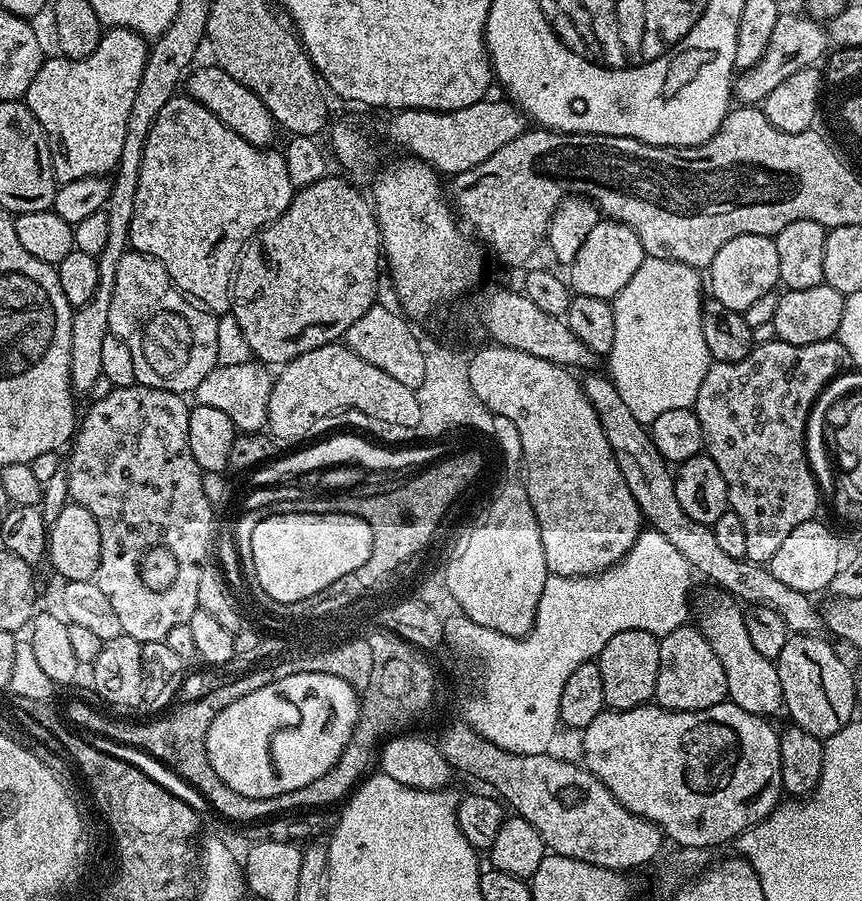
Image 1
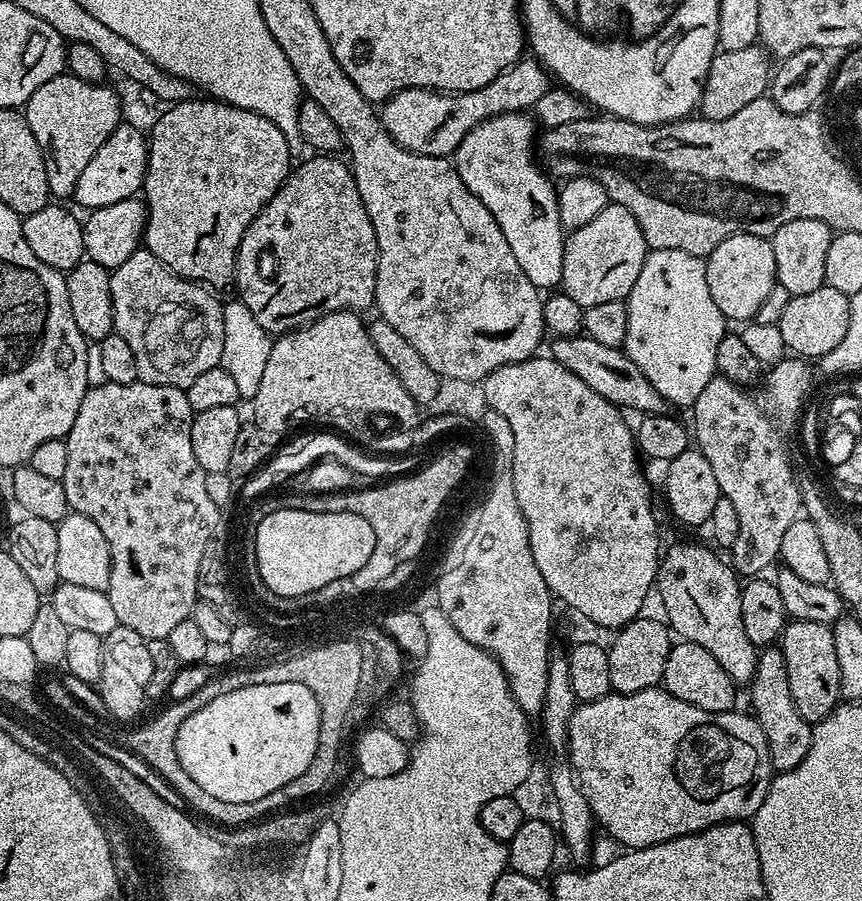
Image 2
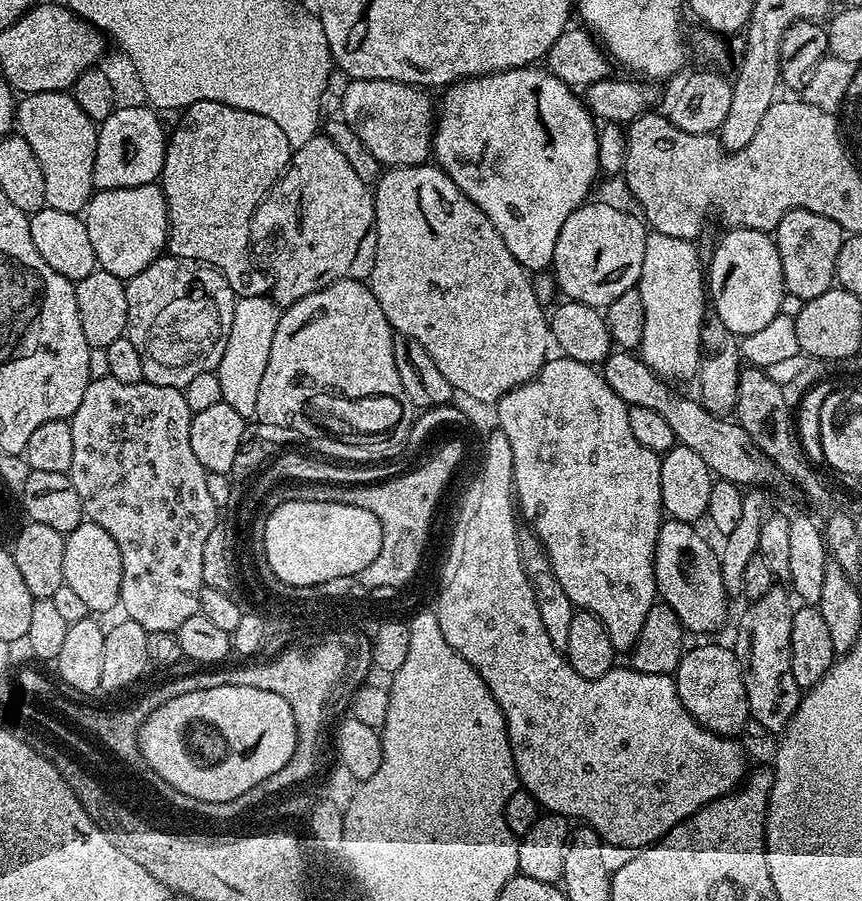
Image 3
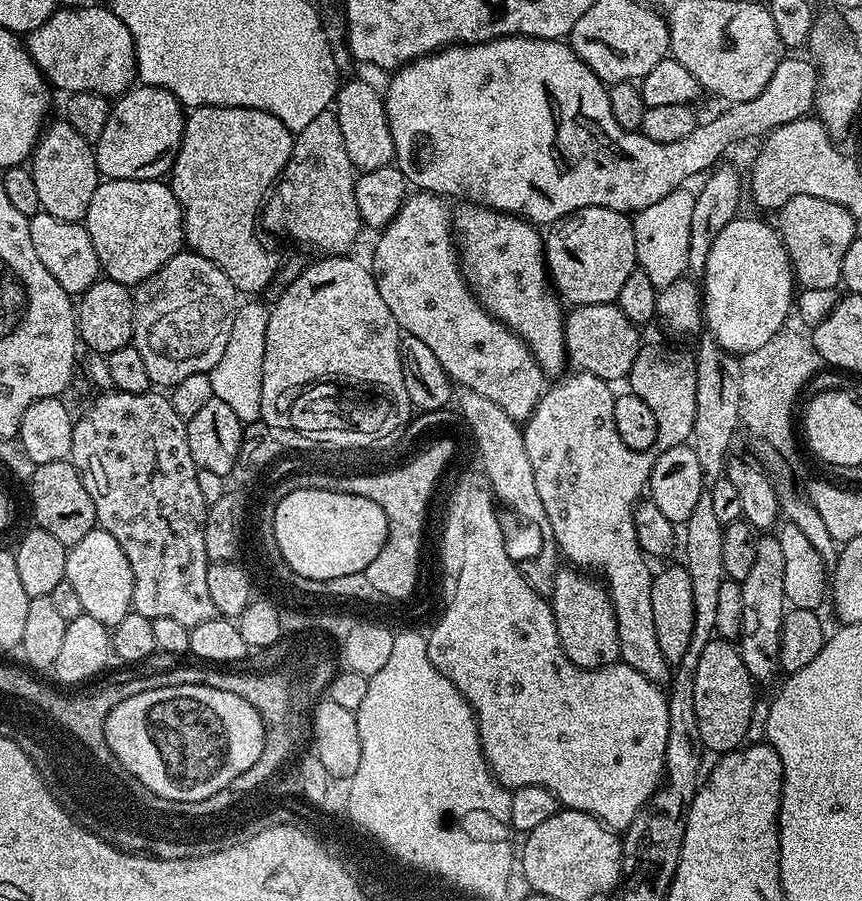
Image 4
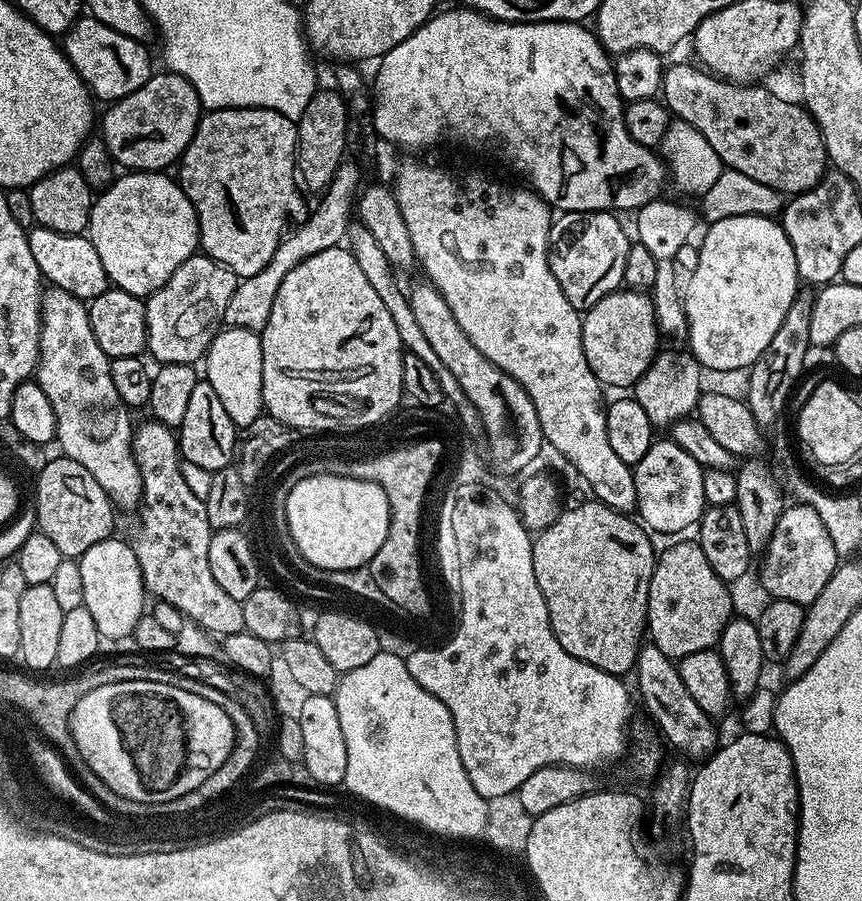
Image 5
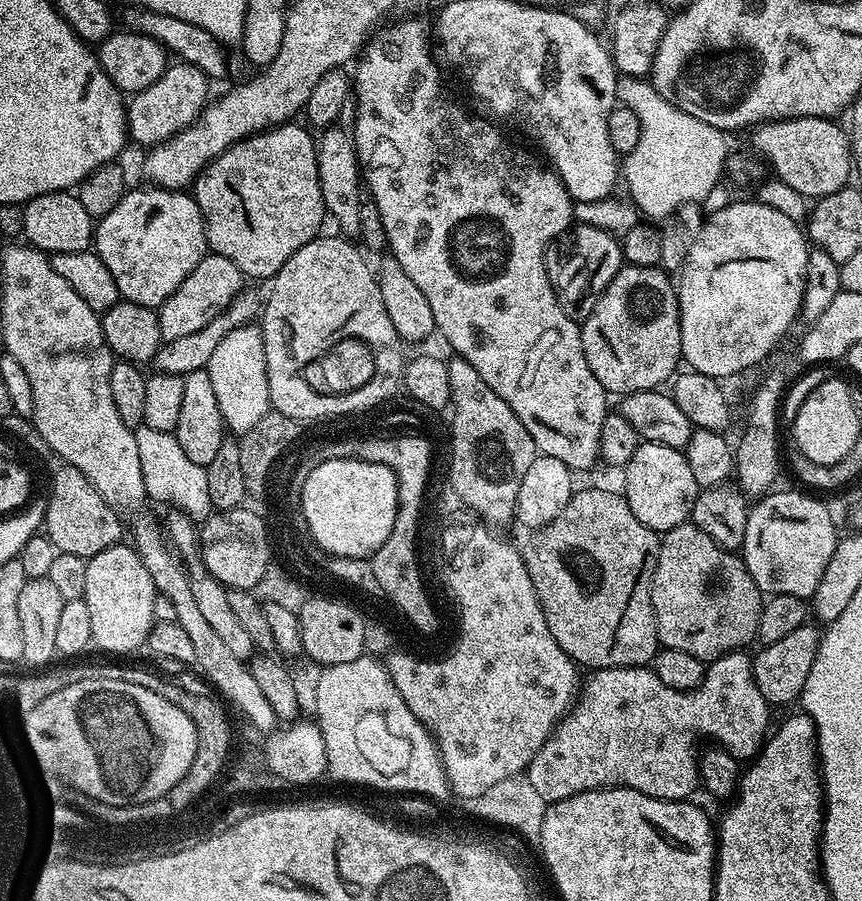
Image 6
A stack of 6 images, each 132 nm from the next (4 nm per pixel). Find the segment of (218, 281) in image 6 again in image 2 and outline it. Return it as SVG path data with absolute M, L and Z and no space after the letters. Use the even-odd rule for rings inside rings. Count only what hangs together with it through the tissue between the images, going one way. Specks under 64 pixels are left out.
M143 246L130 254L122 266L111 269L111 274L112 327L126 338L138 361L138 374L143 383L186 390L198 374L220 367L224 304L216 301L205 285L183 280Z

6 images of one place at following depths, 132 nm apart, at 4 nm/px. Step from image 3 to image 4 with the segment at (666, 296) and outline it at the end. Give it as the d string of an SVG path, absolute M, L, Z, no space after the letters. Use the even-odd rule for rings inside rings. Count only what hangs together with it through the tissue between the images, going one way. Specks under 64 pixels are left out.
M687 187L676 188L670 194L666 194L666 198L654 202L654 206L646 206L646 210L631 217L636 263L658 290L684 278L688 272L690 218L696 201L695 195L688 191Z

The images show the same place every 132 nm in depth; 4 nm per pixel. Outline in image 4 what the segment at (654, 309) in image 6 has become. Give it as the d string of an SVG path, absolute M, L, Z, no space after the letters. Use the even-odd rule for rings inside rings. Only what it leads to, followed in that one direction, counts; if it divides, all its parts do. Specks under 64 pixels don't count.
M615 302L610 304L581 304L573 307L564 318L564 351L567 359L576 363L575 367L582 372L589 372L598 378L609 382L617 382L628 371L630 373L636 367L636 355L639 354L642 345L640 339L641 329L622 314L622 310Z

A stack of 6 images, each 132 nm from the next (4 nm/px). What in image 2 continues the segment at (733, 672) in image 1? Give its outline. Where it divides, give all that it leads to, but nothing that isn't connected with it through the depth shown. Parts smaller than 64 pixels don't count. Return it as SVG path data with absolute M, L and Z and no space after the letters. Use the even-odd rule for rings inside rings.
M672 544L669 548L667 545L660 558L660 569L656 571L654 592L657 597L660 595L660 604L664 607L663 615L669 629L683 643L702 646L702 650L714 654L714 658L718 658L718 666L730 674L732 681L737 686L744 686L756 672L758 648L750 642L750 638L746 638L746 626L742 626L742 580L727 559L719 560L715 556L717 553L709 548L703 548L700 544Z

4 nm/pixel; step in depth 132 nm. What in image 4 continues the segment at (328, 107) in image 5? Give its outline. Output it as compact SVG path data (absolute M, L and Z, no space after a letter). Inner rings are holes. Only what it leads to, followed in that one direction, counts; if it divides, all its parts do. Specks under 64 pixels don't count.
M335 111L318 114L318 118L306 125L306 130L295 133L288 165L280 173L263 205L263 227L265 224L272 232L285 232L290 239L297 240L308 248L317 248L320 254L347 253L348 247L359 238L360 232L362 233L358 202L354 198L356 178L357 173L350 162L350 154L346 154L346 146L342 142L342 126L338 126Z

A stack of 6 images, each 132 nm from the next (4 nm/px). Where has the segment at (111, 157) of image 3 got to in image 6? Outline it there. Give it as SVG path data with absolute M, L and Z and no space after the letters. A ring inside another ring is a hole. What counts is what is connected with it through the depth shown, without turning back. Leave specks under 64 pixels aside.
M183 62L169 63L166 74L160 76L158 82L146 86L146 90L135 93L127 101L128 134L131 143L141 144L141 149L147 150L169 140L182 129L192 127L209 103L208 84L209 76L198 70L198 66Z

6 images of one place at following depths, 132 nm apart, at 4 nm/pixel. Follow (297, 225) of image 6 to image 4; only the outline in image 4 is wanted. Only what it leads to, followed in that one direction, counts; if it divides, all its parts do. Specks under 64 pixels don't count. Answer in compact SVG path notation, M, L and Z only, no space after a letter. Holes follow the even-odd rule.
M206 106L205 108L193 108L187 113L182 142L170 173L170 187L172 193L178 198L180 209L184 215L184 243L191 251L197 252L202 258L214 262L214 266L218 266L218 270L222 270L222 274L226 274L226 278L230 278L230 282L236 287L237 293L260 292L271 280L275 281L277 279L278 263L276 264L276 256L272 252L267 252L264 249L263 242L256 237L256 224L258 228L258 217L261 215L262 205L265 203L266 197L269 195L270 189L275 185L280 173L288 165L288 159L292 153L293 139L294 133L287 126L282 122L278 122L278 118L274 114L263 112L262 110Z

